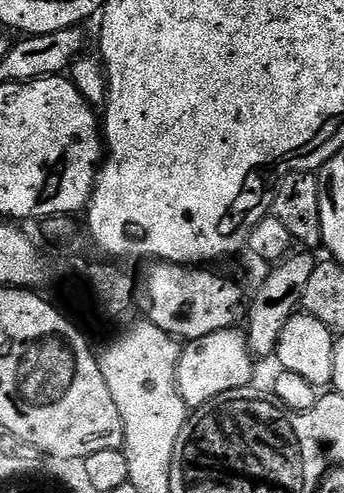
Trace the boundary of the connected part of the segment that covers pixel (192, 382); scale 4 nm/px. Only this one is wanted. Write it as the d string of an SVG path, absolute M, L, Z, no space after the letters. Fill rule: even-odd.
M238 327L217 330L217 334L205 334L205 338L188 340L182 345L175 381L188 409L194 410L221 394L248 387L255 372L254 363L247 337Z

